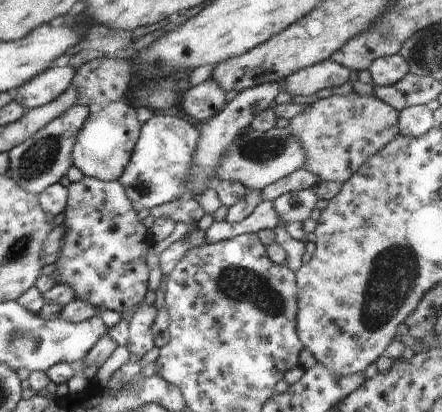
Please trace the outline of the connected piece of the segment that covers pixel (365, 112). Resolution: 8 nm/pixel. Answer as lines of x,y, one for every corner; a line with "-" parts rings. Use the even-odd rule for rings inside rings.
352,91
344,96
332,95
324,99
317,99
306,105
300,113
297,113
290,120
288,127
304,150
305,160
302,168
309,170
317,178
321,178
322,181
329,180
329,182
344,183
361,168
361,165
368,158
371,158
377,151
380,151
400,134
398,113
397,109
377,98
375,94
361,96
359,93

